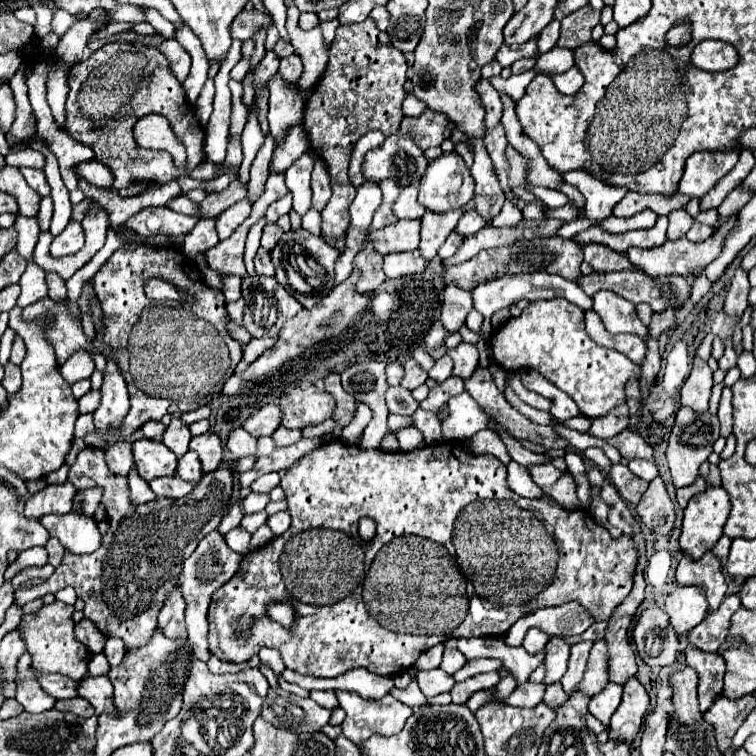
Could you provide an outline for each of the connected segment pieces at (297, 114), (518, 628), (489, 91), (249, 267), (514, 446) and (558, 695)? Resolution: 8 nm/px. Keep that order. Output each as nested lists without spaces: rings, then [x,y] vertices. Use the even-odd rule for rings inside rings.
[[[274,75],[270,79],[270,133],[274,139],[282,139],[286,135],[286,127],[292,127],[294,123],[302,123],[304,115],[304,101],[302,97],[288,87],[280,75]]]
[[[574,601],[564,603],[560,607],[550,607],[550,609],[538,609],[522,617],[512,625],[512,629],[504,636],[504,641],[508,646],[520,646],[523,643],[526,631],[530,627],[538,627],[550,637],[564,637],[582,635],[594,619]]]
[[[484,77],[478,81],[476,91],[478,91],[478,95],[482,99],[482,105],[484,105],[484,111],[486,111],[486,129],[494,129],[500,123],[500,117],[502,117],[500,93]]]
[[[262,217],[258,223],[254,223],[248,231],[248,237],[246,237],[246,253],[244,253],[244,263],[246,263],[246,271],[248,275],[254,275],[254,255],[260,247],[260,233],[262,233],[262,227],[266,225],[266,217]]]
[[[502,427],[502,431],[496,431],[498,433],[498,437],[504,441],[504,445],[506,445],[506,449],[508,449],[508,455],[512,457],[512,461],[516,461],[516,463],[520,463],[520,465],[534,465],[534,463],[548,463],[550,459],[548,457],[544,457],[544,455],[540,455],[540,453],[534,453],[534,451],[530,451],[530,449],[524,449],[522,445],[520,445],[520,441],[516,441],[504,427]]]
[[[560,682],[554,683],[554,685],[548,685],[546,687],[546,695],[544,695],[544,699],[542,699],[548,707],[560,707],[564,701],[566,701],[566,693],[564,693],[564,689]]]

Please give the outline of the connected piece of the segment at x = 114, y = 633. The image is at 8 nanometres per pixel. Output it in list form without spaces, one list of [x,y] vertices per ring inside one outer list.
[[[86,447],[84,451],[78,453],[76,463],[68,471],[68,479],[76,489],[90,489],[90,487],[100,487],[102,493],[102,505],[106,507],[108,515],[108,533],[102,537],[102,547],[90,555],[74,555],[74,553],[64,553],[62,563],[54,569],[52,577],[38,587],[32,589],[18,589],[16,591],[16,603],[24,605],[32,599],[38,599],[46,593],[56,593],[64,589],[64,585],[72,585],[76,589],[76,595],[86,603],[84,605],[84,617],[96,623],[96,627],[106,635],[106,637],[120,637],[128,649],[132,647],[142,647],[150,641],[154,629],[158,627],[158,613],[162,609],[162,603],[166,595],[172,591],[172,587],[178,583],[178,575],[182,571],[182,563],[190,553],[196,549],[198,541],[214,531],[220,525],[220,519],[228,511],[228,501],[232,493],[232,471],[228,467],[220,467],[214,473],[206,473],[200,481],[208,483],[198,483],[186,497],[182,499],[154,499],[144,505],[132,505],[130,501],[130,489],[126,477],[116,477],[104,461],[104,453],[96,447]]]

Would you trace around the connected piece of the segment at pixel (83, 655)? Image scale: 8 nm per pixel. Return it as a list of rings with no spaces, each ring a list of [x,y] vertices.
[[[54,601],[50,605],[42,605],[38,615],[22,615],[18,629],[26,639],[26,651],[32,655],[32,669],[36,673],[60,673],[70,679],[82,679],[88,671],[90,653],[82,643],[74,639],[74,607]]]

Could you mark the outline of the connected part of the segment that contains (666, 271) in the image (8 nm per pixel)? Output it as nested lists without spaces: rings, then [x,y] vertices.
[[[728,219],[720,227],[720,231],[716,231],[716,235],[712,235],[710,239],[706,239],[702,243],[690,243],[686,237],[682,237],[682,239],[676,239],[676,241],[666,241],[662,247],[650,247],[650,249],[632,247],[626,255],[628,255],[628,259],[634,267],[638,267],[640,271],[646,271],[646,275],[650,275],[650,277],[664,277],[664,275],[684,275],[684,277],[688,277],[694,269],[704,269],[710,261],[714,261],[720,255],[722,241],[728,235],[728,231],[734,227],[734,223],[736,221]]]

